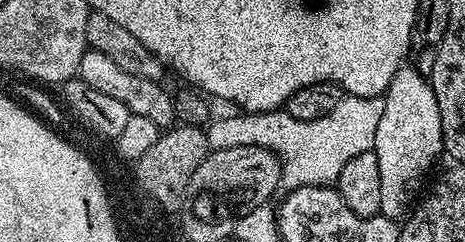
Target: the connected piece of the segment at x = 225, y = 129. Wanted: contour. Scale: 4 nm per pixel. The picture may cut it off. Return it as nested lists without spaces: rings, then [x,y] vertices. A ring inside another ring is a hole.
[[[348,95],[330,113],[314,121],[300,121],[284,109],[255,113],[232,113],[207,124],[208,145],[213,151],[235,147],[264,147],[280,158],[285,188],[322,187],[335,184],[346,161],[372,150],[380,120],[379,98]]]

